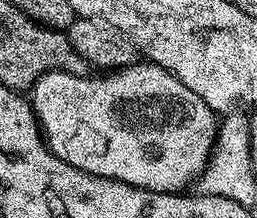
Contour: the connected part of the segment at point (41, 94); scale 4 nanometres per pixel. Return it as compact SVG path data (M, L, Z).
M148 59L104 75L71 75L62 69L44 73L31 86L31 104L46 146L59 159L96 177L106 177L150 189L156 193L185 191L209 168L209 158L217 144L218 114L191 87L187 87L163 67Z

